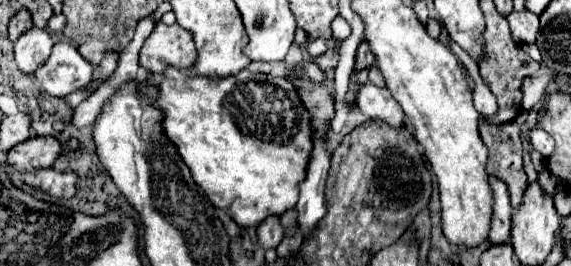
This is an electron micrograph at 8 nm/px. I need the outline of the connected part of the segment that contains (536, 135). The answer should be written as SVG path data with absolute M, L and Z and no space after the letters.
M532 129L532 131L530 131L530 139L532 139L534 149L540 151L546 159L554 153L554 139L552 139L546 131L542 131L542 129Z

